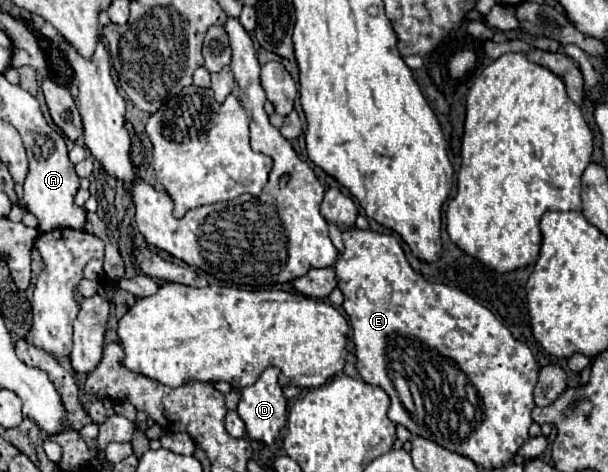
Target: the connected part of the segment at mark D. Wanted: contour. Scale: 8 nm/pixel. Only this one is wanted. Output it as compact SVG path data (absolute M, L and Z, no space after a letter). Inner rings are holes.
M267 367L253 385L241 389L241 399L237 407L237 413L247 427L247 435L265 445L271 445L275 441L275 437L279 435L279 431L285 427L287 421L287 399L277 383L277 377L279 377L279 369Z

